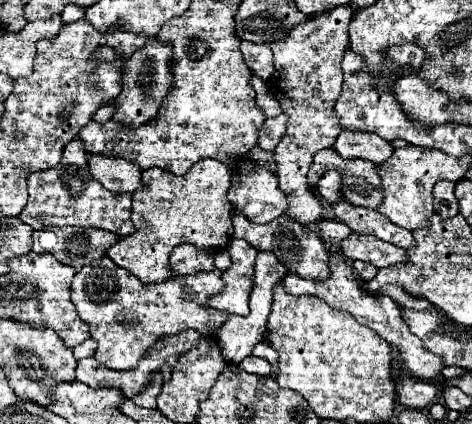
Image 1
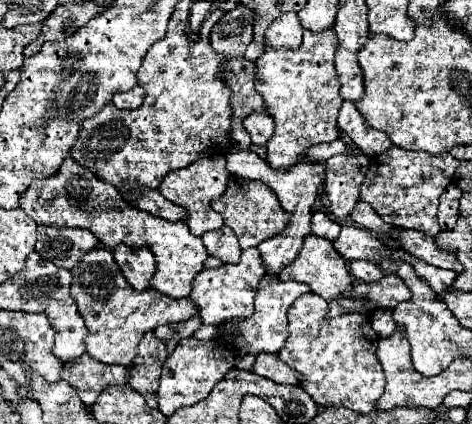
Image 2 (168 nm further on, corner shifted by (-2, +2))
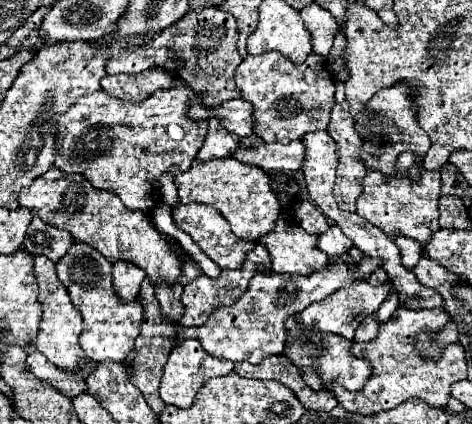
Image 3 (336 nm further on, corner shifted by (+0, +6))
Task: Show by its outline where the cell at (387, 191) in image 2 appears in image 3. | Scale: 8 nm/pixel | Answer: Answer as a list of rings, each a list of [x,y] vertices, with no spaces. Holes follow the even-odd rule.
[[[404,152],[398,158],[398,174],[388,176],[370,170],[362,182],[362,194],[356,202],[356,214],[360,214],[364,220],[372,222],[388,238],[406,236],[414,238],[420,244],[426,244],[432,240],[432,234],[440,230],[438,224],[438,198],[440,198],[440,172],[428,172],[420,166],[420,182],[412,182],[408,178],[408,168],[416,164],[418,156],[412,152]]]

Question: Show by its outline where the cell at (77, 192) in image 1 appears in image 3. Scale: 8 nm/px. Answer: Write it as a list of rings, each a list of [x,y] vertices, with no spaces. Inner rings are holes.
[[[50,168],[28,188],[20,190],[18,204],[30,208],[30,212],[42,218],[46,224],[64,228],[72,234],[72,238],[90,244],[112,264],[118,260],[136,264],[148,274],[152,284],[158,280],[176,282],[182,274],[180,266],[184,258],[172,252],[168,240],[164,240],[162,234],[152,226],[150,216],[140,210],[128,210],[116,194],[96,190],[82,174],[64,174],[56,168]]]

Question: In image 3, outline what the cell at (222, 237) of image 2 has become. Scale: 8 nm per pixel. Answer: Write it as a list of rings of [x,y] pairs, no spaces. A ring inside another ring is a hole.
[[[178,204],[172,212],[174,216],[174,222],[180,230],[188,232],[194,242],[204,250],[204,254],[214,260],[220,268],[226,268],[226,270],[236,270],[242,266],[242,262],[246,260],[246,254],[254,248],[254,242],[252,240],[244,240],[244,238],[236,238],[230,230],[230,224],[212,208],[212,206],[206,206],[206,204]]]

